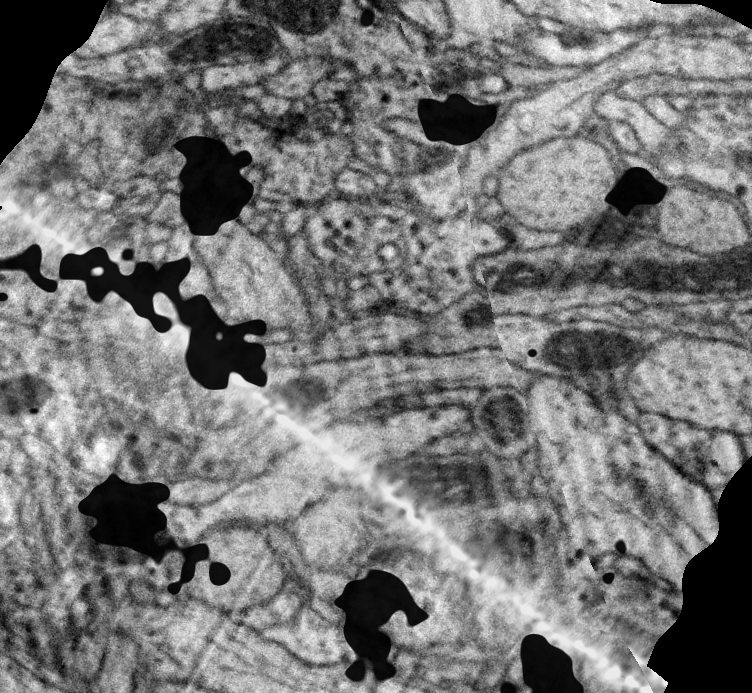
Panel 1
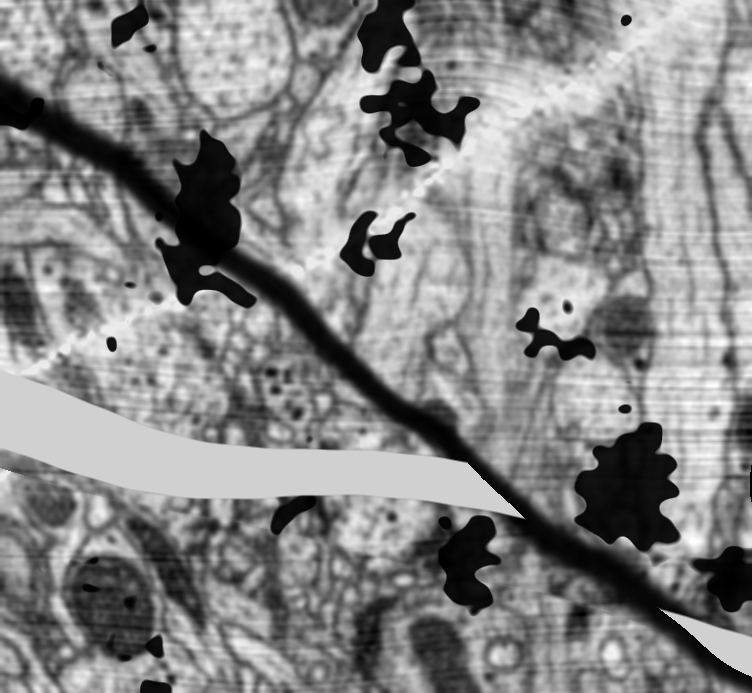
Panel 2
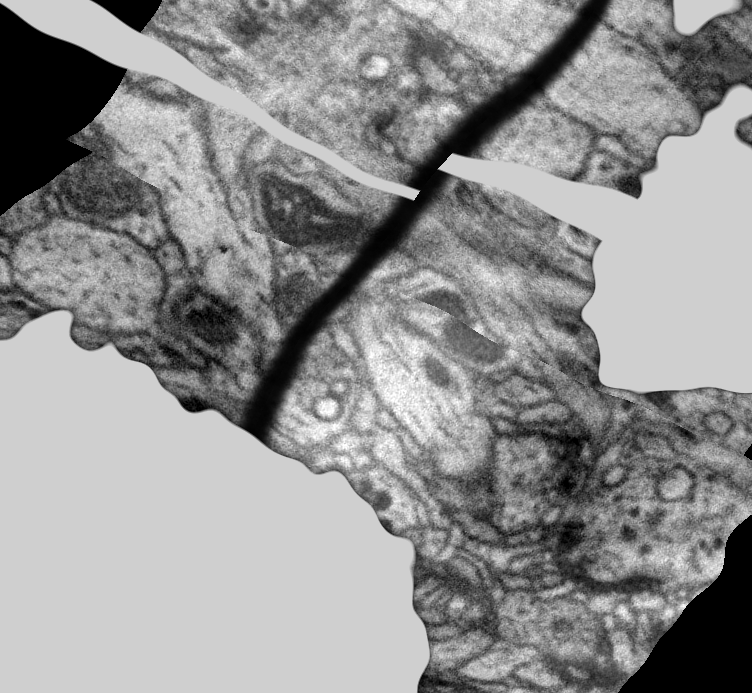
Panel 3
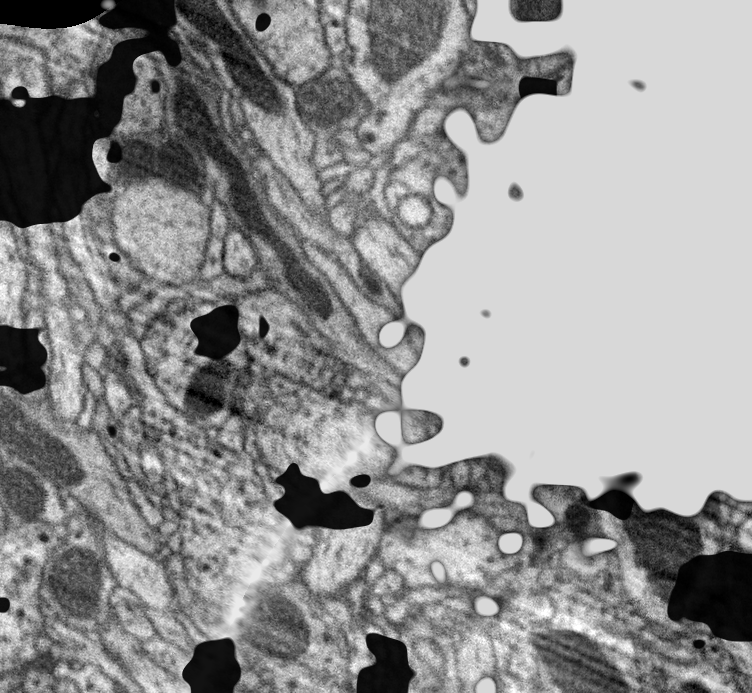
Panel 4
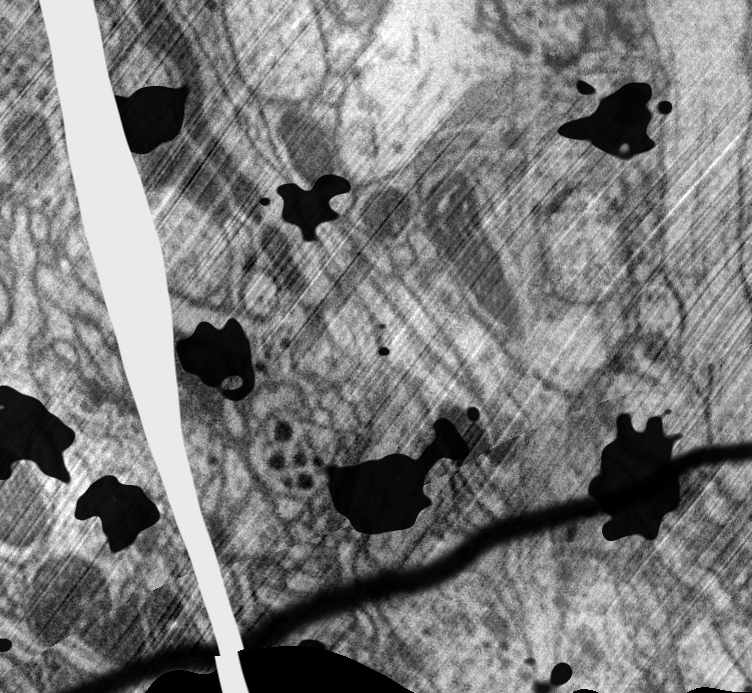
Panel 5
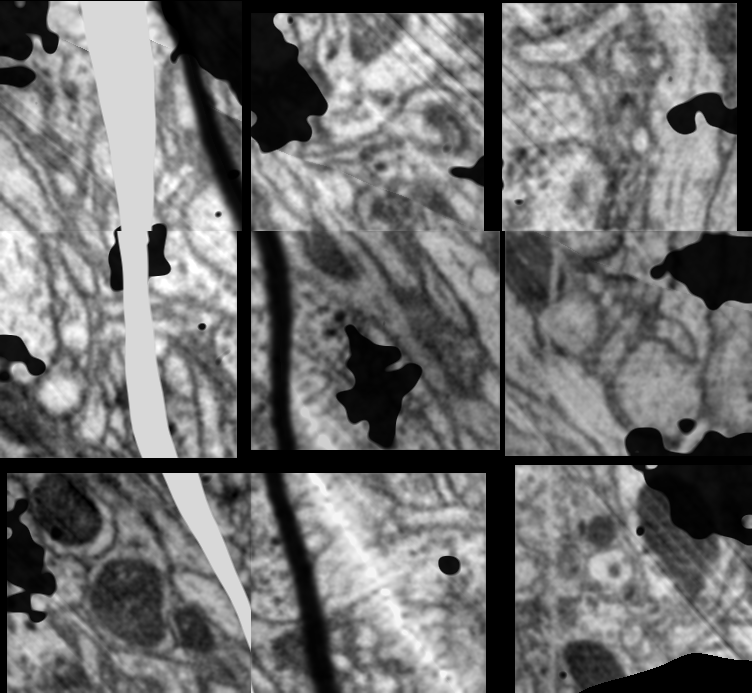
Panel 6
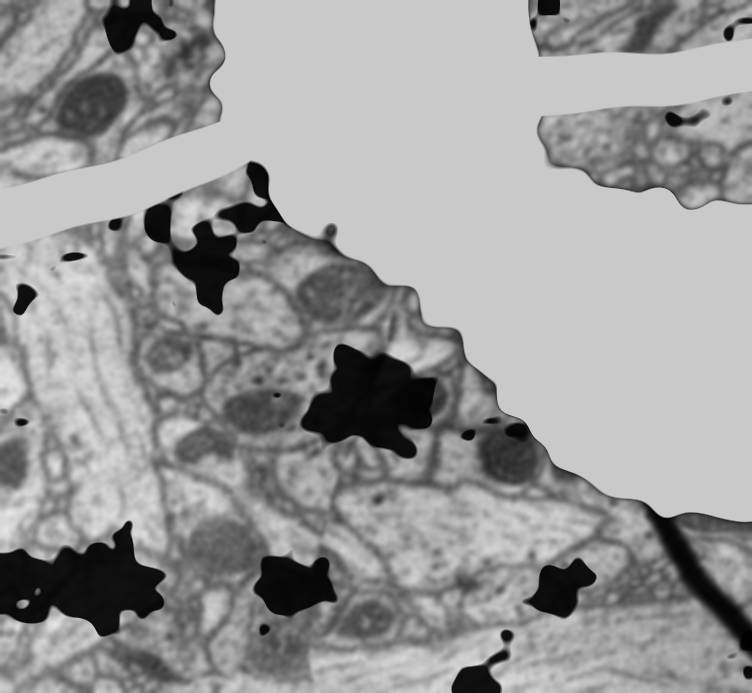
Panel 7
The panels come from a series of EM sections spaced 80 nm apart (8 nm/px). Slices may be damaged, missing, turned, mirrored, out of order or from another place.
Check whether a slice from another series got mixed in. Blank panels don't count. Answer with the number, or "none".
7

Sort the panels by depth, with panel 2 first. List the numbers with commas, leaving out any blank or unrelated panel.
2, 3, 5, 1, 6, 4

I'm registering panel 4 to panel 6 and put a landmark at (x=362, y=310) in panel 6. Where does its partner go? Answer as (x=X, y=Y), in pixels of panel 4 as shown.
(x=329, y=336)

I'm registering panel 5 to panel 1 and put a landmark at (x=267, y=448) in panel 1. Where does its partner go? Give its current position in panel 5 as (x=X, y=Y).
(x=547, y=440)

